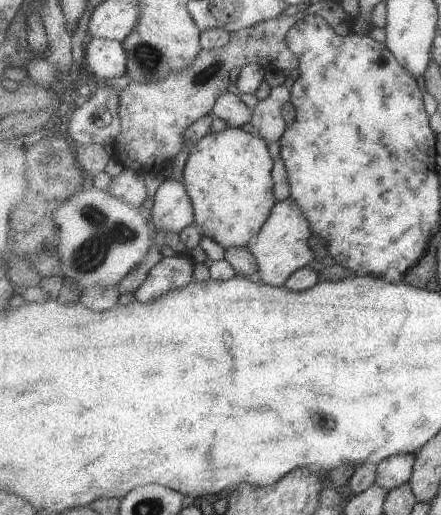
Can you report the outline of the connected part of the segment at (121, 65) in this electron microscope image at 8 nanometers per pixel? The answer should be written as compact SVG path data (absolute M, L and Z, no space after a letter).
M92 38L86 48L85 56L89 67L103 81L120 78L128 72L128 53L123 42Z

